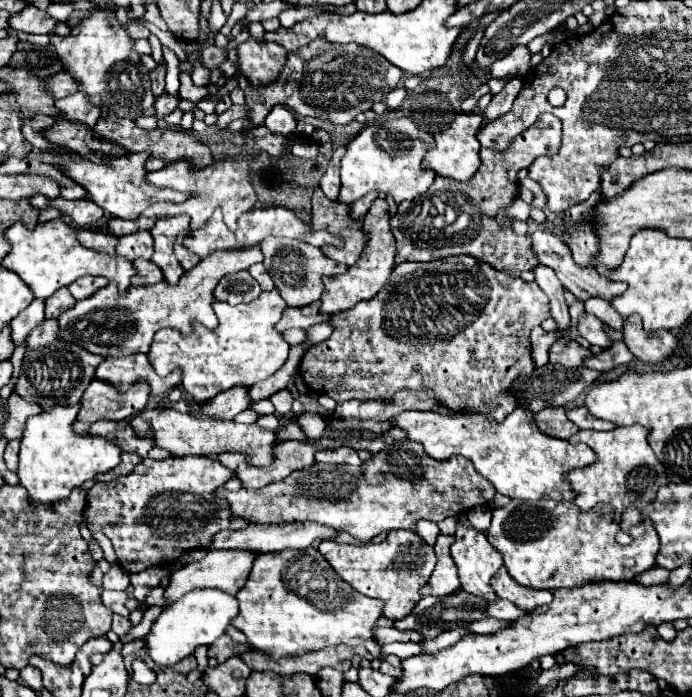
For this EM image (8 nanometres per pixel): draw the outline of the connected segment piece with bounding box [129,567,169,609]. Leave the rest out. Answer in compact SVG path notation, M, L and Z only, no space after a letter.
M149 567L149 569L141 571L141 573L131 573L131 575L129 575L129 577L131 577L131 585L135 587L133 595L135 595L135 599L138 600L144 609L147 609L147 591L149 591L151 587L155 587L155 585L159 583L159 579L165 577L165 575L169 575L169 571L167 571L165 567Z

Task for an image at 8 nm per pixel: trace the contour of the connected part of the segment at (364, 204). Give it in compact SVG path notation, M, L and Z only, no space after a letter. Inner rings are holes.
M367 193L365 197L357 200L353 205L351 205L351 217L353 219L363 219L363 215L369 211L369 205L371 201L377 197L377 193Z

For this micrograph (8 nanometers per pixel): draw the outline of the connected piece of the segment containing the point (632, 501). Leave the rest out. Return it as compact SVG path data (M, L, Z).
M639 423L629 427L615 427L611 431L579 431L577 439L589 445L597 461L587 465L585 469L577 469L575 473L565 473L565 481L571 485L575 493L575 505L581 511L589 511L595 503L603 501L615 509L615 515L621 515L627 507L645 509L657 489L669 481L665 481L665 467L657 461L655 453L647 443L647 429Z

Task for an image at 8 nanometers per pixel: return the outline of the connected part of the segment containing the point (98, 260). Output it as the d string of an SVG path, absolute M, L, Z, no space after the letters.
M61 219L45 221L37 225L33 231L25 229L21 223L9 227L3 237L11 245L11 251L3 259L3 267L17 273L33 291L37 299L51 297L59 287L67 287L75 279L83 275L101 275L113 283L117 283L119 293L123 293L129 287L129 279L133 277L133 265L125 257L105 257L101 253L93 253L85 249L77 239L79 227L69 225Z

